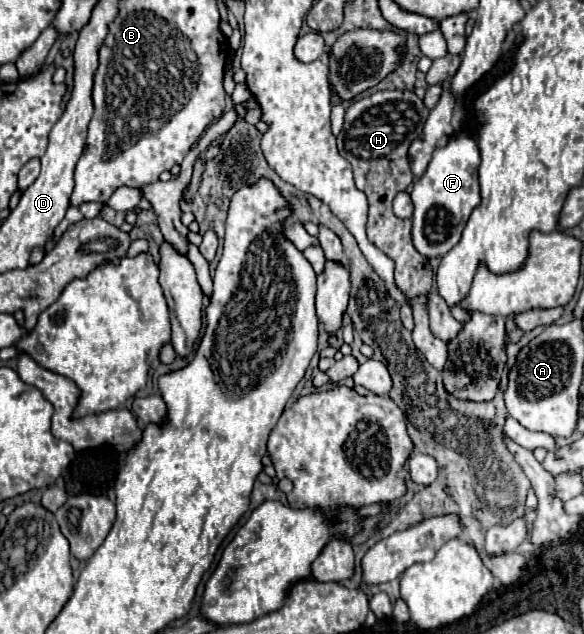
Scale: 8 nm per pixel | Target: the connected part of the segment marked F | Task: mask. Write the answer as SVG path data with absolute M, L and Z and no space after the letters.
M462 131L454 135L448 145L434 151L426 173L414 183L414 189L410 193L414 203L412 241L424 257L442 257L460 241L470 213L480 203L478 165L480 153L476 139L470 131Z

